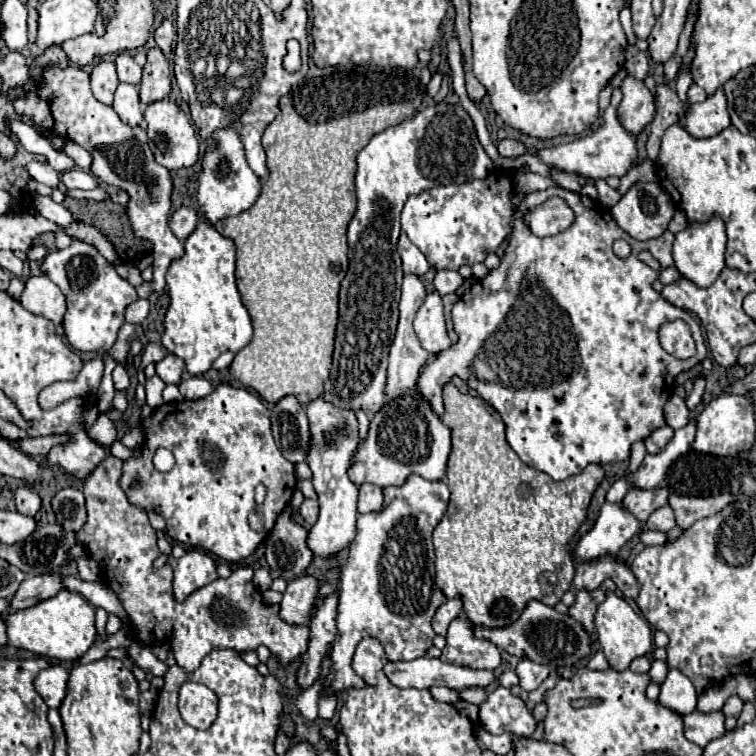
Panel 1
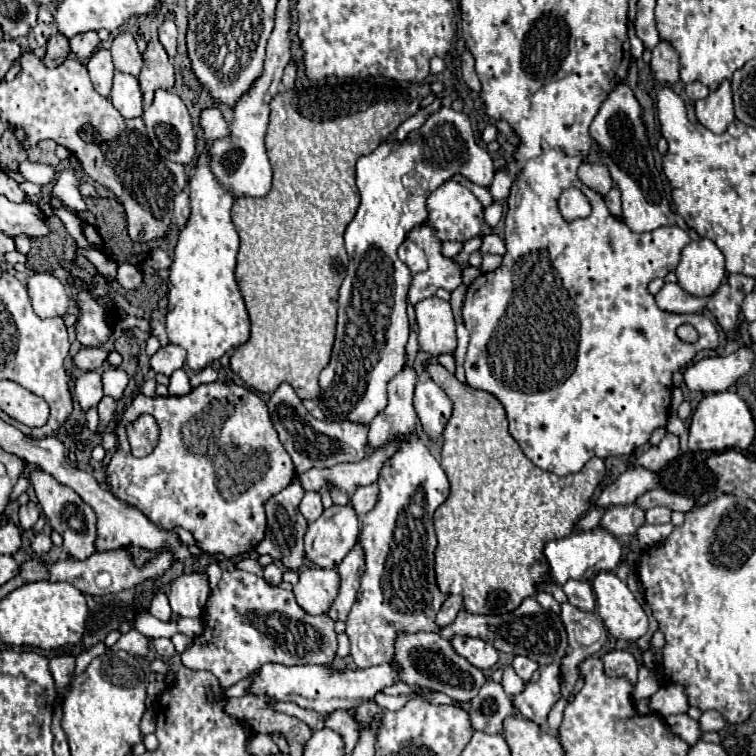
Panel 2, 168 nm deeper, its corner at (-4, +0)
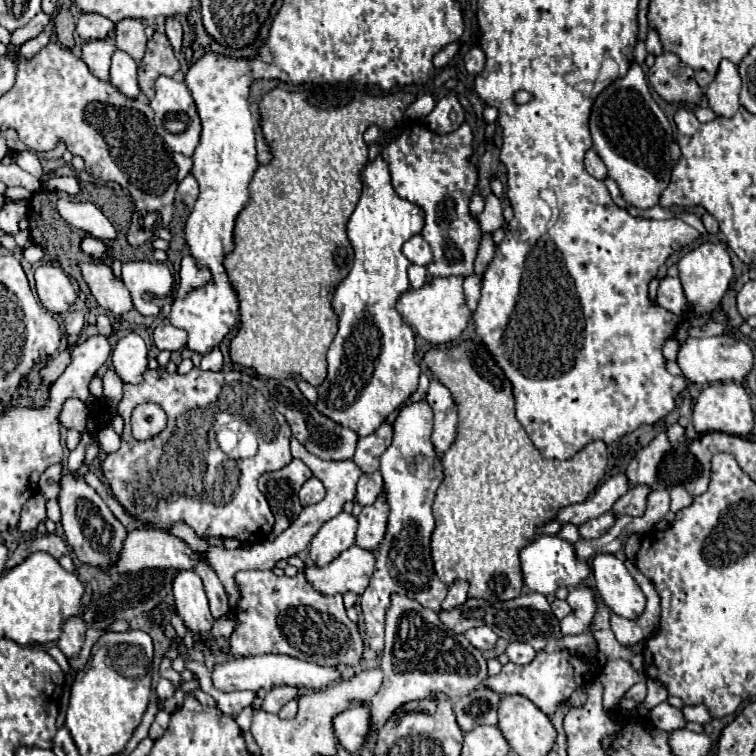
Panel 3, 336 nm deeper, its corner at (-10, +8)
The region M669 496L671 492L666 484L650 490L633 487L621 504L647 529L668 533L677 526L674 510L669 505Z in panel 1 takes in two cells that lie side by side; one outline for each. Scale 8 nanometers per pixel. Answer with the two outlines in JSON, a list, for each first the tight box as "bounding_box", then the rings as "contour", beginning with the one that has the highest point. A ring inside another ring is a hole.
[{"bounding_box":[621,484,671,525],"contour":[[[666,484],[650,490],[633,487],[627,492],[621,504],[633,513],[643,525],[646,525],[648,517],[652,512],[669,505],[671,492]]]},{"bounding_box":[646,505,676,533],"contour":[[[670,505],[658,508],[648,517],[646,527],[650,530],[659,530],[660,532],[668,533],[675,528],[676,520],[674,510]]]}]

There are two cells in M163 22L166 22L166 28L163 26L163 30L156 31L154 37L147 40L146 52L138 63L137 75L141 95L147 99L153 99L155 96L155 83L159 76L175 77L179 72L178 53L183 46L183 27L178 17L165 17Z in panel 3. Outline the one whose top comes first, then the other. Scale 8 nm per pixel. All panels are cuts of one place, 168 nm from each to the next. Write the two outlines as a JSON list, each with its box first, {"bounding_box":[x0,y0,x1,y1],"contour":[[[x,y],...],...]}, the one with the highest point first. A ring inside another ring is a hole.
[{"bounding_box":[163,17,183,54],"contour":[[[165,17],[163,22],[166,22],[166,28],[163,26],[164,33],[168,37],[174,53],[178,54],[183,46],[183,27],[178,17]]]},{"bounding_box":[137,29,178,99],"contour":[[[160,29],[152,39],[147,40],[146,52],[138,63],[137,75],[141,95],[153,99],[156,79],[159,76],[175,77],[178,72],[178,54],[174,53],[164,30]]]}]

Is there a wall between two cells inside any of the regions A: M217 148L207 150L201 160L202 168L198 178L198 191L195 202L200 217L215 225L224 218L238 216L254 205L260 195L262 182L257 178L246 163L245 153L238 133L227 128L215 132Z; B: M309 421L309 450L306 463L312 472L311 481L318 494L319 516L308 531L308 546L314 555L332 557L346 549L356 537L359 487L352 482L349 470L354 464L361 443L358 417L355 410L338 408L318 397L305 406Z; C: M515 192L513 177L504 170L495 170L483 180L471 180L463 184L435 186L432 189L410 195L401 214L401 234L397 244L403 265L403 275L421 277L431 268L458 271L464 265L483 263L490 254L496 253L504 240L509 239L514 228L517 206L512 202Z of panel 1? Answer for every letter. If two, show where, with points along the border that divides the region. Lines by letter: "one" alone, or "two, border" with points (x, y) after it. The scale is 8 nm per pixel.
A: one
B: one
C: two, border (401, 233), (419, 250), (431, 266)

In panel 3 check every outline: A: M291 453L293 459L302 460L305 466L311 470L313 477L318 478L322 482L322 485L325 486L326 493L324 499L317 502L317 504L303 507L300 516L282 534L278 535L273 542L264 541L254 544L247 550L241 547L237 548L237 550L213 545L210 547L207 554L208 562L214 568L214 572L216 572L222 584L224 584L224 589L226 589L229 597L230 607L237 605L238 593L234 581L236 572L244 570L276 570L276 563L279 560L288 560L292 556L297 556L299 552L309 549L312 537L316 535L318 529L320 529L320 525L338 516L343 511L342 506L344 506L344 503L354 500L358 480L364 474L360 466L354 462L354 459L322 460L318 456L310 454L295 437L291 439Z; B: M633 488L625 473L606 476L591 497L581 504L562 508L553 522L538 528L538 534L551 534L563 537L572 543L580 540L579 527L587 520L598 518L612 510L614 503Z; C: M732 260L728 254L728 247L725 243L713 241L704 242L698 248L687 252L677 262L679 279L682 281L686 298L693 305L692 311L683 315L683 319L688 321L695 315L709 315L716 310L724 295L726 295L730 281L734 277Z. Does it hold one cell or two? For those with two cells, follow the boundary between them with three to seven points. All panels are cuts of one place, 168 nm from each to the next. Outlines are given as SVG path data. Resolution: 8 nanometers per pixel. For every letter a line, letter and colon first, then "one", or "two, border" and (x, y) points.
A: one
B: two, border (578, 527), (574, 523), (567, 521), (559, 528), (558, 534)
C: one

